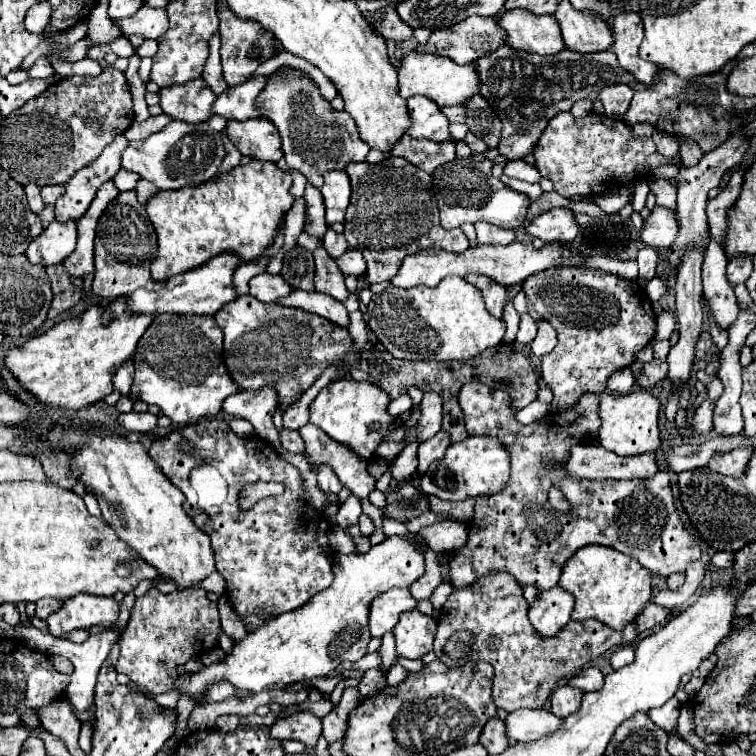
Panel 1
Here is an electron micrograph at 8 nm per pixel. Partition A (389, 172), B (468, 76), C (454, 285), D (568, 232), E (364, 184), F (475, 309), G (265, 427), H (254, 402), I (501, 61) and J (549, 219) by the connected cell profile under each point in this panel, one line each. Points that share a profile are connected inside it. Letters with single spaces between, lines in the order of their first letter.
A E
B
C F
D J
G H
I

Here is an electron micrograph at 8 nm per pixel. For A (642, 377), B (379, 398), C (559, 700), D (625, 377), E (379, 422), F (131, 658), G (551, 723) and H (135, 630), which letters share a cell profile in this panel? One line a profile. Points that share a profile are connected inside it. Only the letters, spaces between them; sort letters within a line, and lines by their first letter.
A
B E
C
D
F H
G

